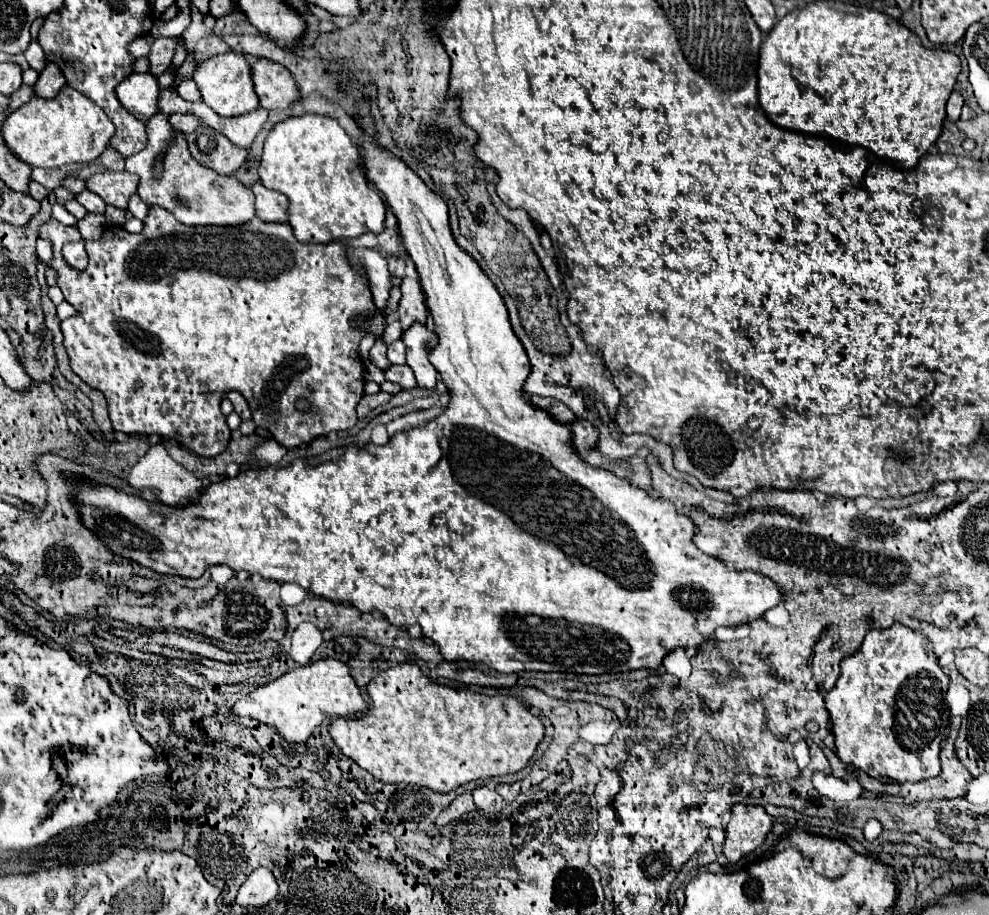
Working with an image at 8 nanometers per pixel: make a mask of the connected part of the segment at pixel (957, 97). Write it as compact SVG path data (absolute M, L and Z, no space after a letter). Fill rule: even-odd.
M952 92L952 96L948 98L948 120L956 122L960 118L960 108L964 106L962 94L960 92Z

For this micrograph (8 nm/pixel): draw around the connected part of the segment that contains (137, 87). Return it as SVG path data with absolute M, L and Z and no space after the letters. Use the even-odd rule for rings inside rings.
M130 74L118 84L114 94L130 114L138 116L140 122L148 122L156 114L158 92L160 88L152 74Z

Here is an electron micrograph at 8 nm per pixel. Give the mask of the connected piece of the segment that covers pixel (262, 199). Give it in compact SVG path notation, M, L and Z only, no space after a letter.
M260 182L252 186L252 192L256 196L256 216L262 222L288 222L290 200L286 200L286 196L282 196L280 192L268 190Z

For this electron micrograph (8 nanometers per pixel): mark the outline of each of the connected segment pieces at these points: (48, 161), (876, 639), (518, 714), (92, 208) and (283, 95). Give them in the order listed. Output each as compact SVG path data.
M64 86L56 98L34 96L2 122L2 138L8 148L26 164L58 168L74 162L92 162L102 154L114 136L114 124L90 98Z
M894 624L886 630L870 630L862 642L862 646L846 656L840 664L840 678L836 682L836 686L826 694L826 708L828 708L828 714L830 714L830 722L832 722L832 732L836 736L836 754L842 762L846 764L852 764L856 766L858 770L864 770L868 776L872 778L878 778L878 780L892 780L892 782L920 782L920 780L926 780L926 778L932 778L932 776L938 776L938 772L942 772L940 768L940 744L942 740L946 738L948 734L948 726L950 726L950 708L948 708L948 702L946 702L946 690L948 690L948 676L944 674L944 670L940 668L938 664L938 658L936 654L932 652L932 644L930 640L918 632L918 630L912 630L904 624Z
M400 664L380 672L368 684L368 694L372 706L366 714L360 718L336 718L328 730L348 758L382 782L404 782L426 786L434 792L450 792L478 778L520 772L544 738L544 724L518 696L486 696L436 684L430 678L420 676L416 664Z
M82 190L80 194L76 194L76 200L78 200L88 212L92 212L92 214L104 214L104 210L106 210L104 200L102 200L100 196L96 196L94 192L90 192L90 190Z
M254 58L252 80L260 106L266 110L288 108L300 98L292 74L268 58Z

